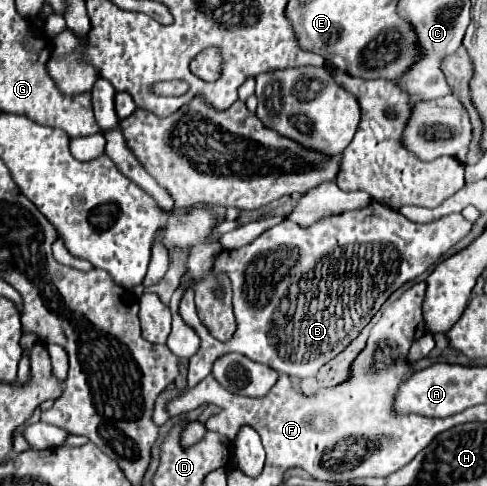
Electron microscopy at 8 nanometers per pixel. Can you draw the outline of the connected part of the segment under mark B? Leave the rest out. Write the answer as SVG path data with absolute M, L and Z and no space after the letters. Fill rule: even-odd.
M373 201L369 207L363 207L363 209L359 209L359 211L345 211L343 215L331 215L331 217L327 217L327 219L319 219L319 223L313 223L311 227L299 227L297 223L291 223L291 221L285 219L285 221L281 221L279 225L267 229L263 235L259 235L253 243L249 243L249 245L245 245L245 247L231 249L231 251L223 249L223 251L217 255L211 273L213 273L213 271L215 271L215 273L225 273L225 275L231 279L231 283L233 283L233 307L235 307L235 311L237 311L237 331L235 331L235 335L233 335L229 341L225 341L225 343L217 341L217 339L209 333L209 329L207 329L207 327L199 321L199 317L197 317L195 301L193 301L193 287L185 291L185 295L183 295L183 299L181 299L181 305L179 305L179 313L181 313L181 317L197 331L197 335L201 335L201 347L199 347L199 351L189 359L189 375L187 375L189 387L195 387L203 377L207 377L207 375L211 373L211 367L213 367L215 359L219 359L221 355L231 353L231 351L241 353L241 355L245 355L245 357L249 357L249 359L253 359L253 361L259 361L259 363L263 363L263 365L269 365L269 367L275 369L277 373L295 375L295 377L311 377L311 375L315 375L315 373L319 371L319 367L323 367L323 363L329 363L335 355L339 355L339 353L361 333L361 329L373 319L373 315L381 309L381 305L387 301L387 297L389 297L395 289L399 289L403 283L407 283L407 281L419 277L421 273L425 273L445 251L449 251L455 243L459 243L469 231L471 231L471 223L469 223L467 219L463 219L461 213L451 213L451 215L445 215L445 217L433 221L433 223L425 223L425 225L423 225L423 223L413 223L413 221L409 221L407 217L403 217L399 211L393 211L393 209L389 209L389 207L379 205L379 203Z

